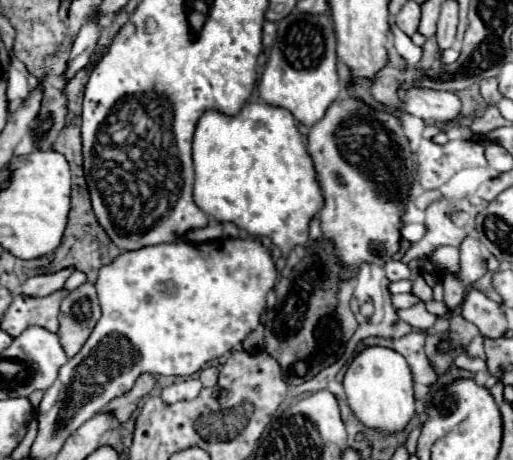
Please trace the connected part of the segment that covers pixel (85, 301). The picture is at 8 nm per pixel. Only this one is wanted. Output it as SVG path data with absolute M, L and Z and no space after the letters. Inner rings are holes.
M84 283L70 291L60 307L60 343L68 357L74 357L86 343L96 321L100 319L100 305L94 283Z

